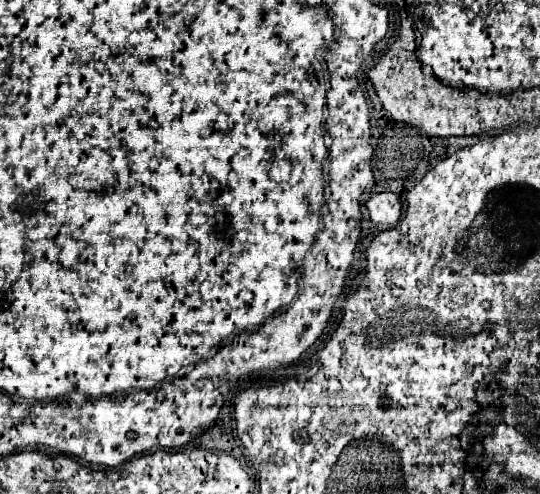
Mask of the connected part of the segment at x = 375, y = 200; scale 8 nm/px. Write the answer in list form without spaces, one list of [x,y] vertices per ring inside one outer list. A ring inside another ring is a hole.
[[[384,191],[384,193],[374,193],[366,201],[370,219],[374,223],[384,223],[384,225],[396,225],[402,215],[402,201],[396,193]]]

